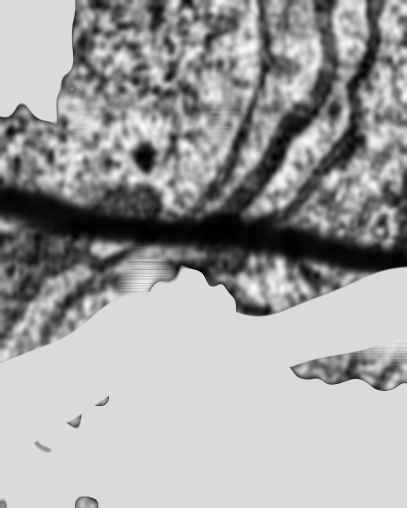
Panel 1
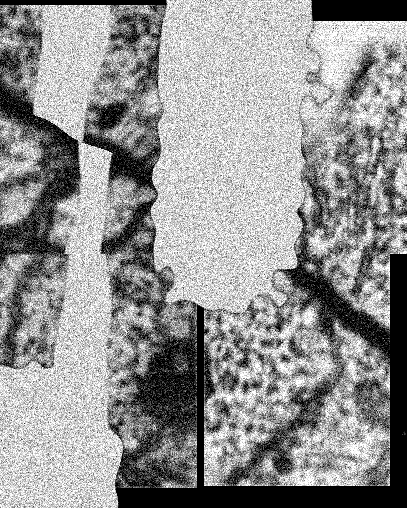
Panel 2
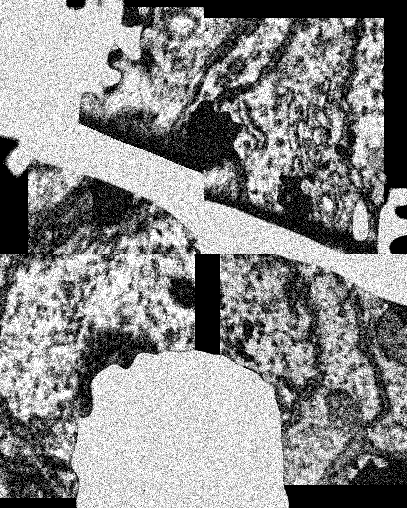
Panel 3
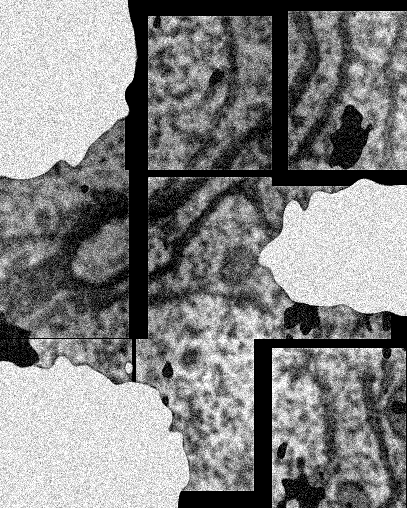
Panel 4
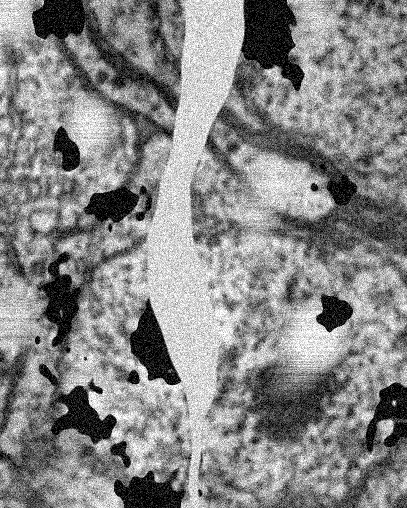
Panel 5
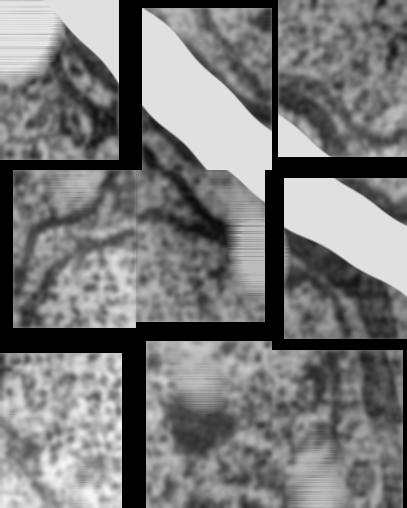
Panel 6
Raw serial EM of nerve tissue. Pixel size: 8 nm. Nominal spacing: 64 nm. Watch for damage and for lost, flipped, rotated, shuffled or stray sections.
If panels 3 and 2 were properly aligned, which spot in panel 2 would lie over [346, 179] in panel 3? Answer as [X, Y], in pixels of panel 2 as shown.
[405, 228]

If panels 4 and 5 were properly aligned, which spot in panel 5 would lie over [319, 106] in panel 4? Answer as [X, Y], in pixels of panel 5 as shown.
[77, 50]

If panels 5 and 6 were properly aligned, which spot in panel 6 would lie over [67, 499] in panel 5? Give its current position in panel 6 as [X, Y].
[2, 492]

